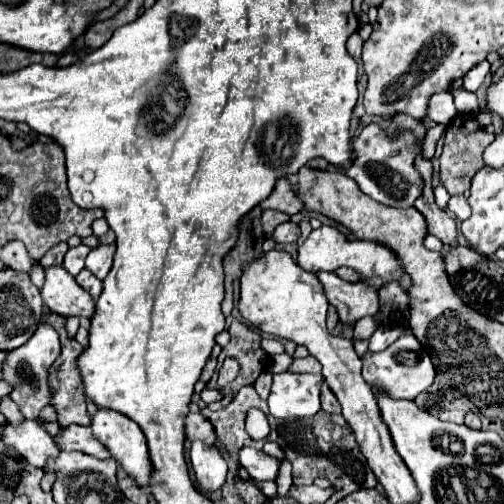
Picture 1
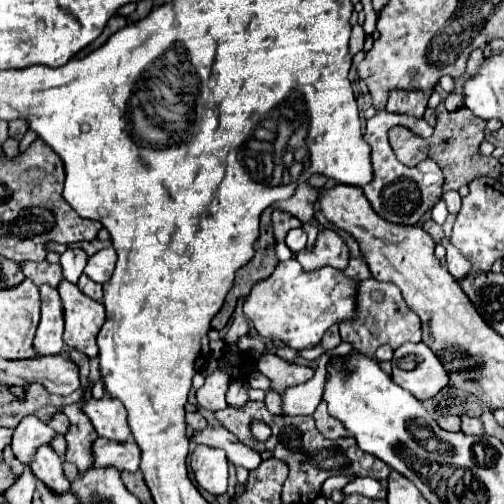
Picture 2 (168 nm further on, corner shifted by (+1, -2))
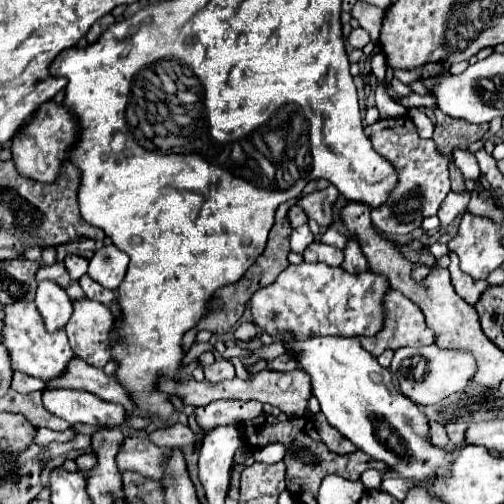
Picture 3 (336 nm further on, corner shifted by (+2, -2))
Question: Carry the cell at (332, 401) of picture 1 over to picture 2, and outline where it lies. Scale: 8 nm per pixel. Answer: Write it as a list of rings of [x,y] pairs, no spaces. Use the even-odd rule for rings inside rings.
[[[324,400],[318,404],[316,412],[314,412],[314,420],[316,420],[316,428],[326,436],[326,438],[342,438],[348,436],[348,430],[344,430],[342,422],[336,422],[336,418],[332,418],[324,406]]]

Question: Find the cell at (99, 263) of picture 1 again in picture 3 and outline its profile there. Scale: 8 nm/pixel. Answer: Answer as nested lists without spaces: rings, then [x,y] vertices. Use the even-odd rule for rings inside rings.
[[[113,244],[103,246],[95,252],[95,256],[89,262],[89,276],[99,282],[103,288],[117,290],[121,280],[125,278],[129,264],[129,256],[115,248]]]

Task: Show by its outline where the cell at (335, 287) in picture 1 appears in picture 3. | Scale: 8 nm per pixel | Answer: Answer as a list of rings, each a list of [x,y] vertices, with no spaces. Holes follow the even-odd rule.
[[[389,290],[385,296],[387,320],[383,330],[373,338],[359,338],[363,348],[375,358],[385,350],[399,350],[405,346],[427,346],[435,342],[435,332],[425,324],[425,316],[415,302]]]

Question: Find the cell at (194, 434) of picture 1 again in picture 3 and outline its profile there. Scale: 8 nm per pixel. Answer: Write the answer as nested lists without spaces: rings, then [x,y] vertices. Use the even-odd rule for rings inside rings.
[[[219,400],[219,402],[211,402],[211,406],[197,408],[195,416],[197,416],[199,426],[203,426],[203,430],[211,430],[215,426],[227,426],[227,424],[253,420],[261,412],[263,412],[263,404],[259,402]]]

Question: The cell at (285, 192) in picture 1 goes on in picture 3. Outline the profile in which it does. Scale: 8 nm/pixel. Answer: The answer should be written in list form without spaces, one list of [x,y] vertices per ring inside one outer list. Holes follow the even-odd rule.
[[[329,186],[327,190],[313,192],[313,194],[305,196],[299,204],[311,220],[315,220],[323,228],[329,228],[333,224],[333,206],[335,206],[337,198],[339,198],[337,188]],[[331,192],[333,192],[333,196],[331,196]]]

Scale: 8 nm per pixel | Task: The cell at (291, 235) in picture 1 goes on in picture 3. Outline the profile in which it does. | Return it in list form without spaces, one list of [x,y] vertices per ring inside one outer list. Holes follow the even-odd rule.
[[[307,224],[293,230],[293,234],[291,234],[291,250],[293,252],[303,252],[305,246],[311,244],[311,242],[313,242],[313,234],[311,234]]]

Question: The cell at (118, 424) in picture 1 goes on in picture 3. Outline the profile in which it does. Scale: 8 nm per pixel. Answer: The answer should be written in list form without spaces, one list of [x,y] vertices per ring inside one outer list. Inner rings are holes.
[[[45,388],[43,406],[57,418],[69,424],[91,424],[91,426],[119,426],[125,420],[125,410],[119,404],[103,402],[91,392],[65,390],[65,388]]]

